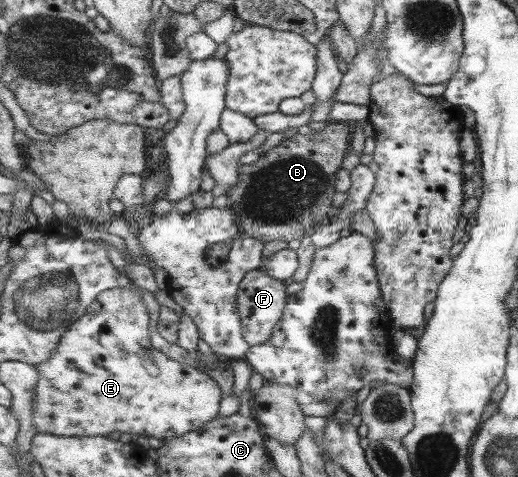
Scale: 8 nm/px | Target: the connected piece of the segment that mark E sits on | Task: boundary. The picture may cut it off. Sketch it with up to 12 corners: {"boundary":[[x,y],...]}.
{"boundary":[[112,289],[36,365],[38,433],[165,441],[220,413]]}

